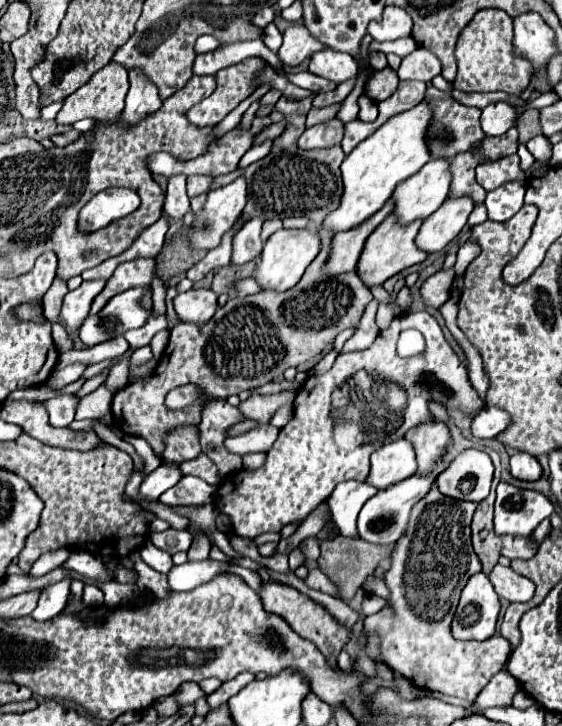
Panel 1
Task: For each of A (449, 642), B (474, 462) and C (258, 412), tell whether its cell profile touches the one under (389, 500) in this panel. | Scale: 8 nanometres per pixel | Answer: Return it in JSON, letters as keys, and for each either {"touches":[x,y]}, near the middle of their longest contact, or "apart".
{"A":{"touches":[410,512]},"B":{"touches":[445,467]},"C":"apart"}

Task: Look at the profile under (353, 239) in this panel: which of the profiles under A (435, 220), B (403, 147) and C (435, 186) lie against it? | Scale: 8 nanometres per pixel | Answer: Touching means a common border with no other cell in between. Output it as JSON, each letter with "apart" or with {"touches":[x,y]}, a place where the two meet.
{"A":"apart","B":{"touches":[364,221]},"C":{"touches":[393,206]}}

